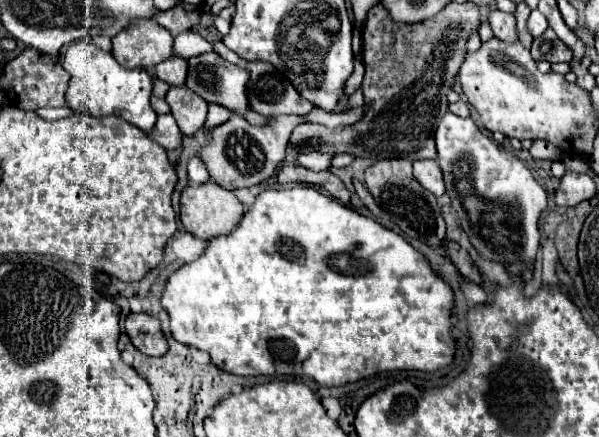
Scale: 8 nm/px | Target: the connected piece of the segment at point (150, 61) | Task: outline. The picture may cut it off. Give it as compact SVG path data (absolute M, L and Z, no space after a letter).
M152 18L132 20L112 38L112 56L124 68L152 68L172 54L172 34Z

